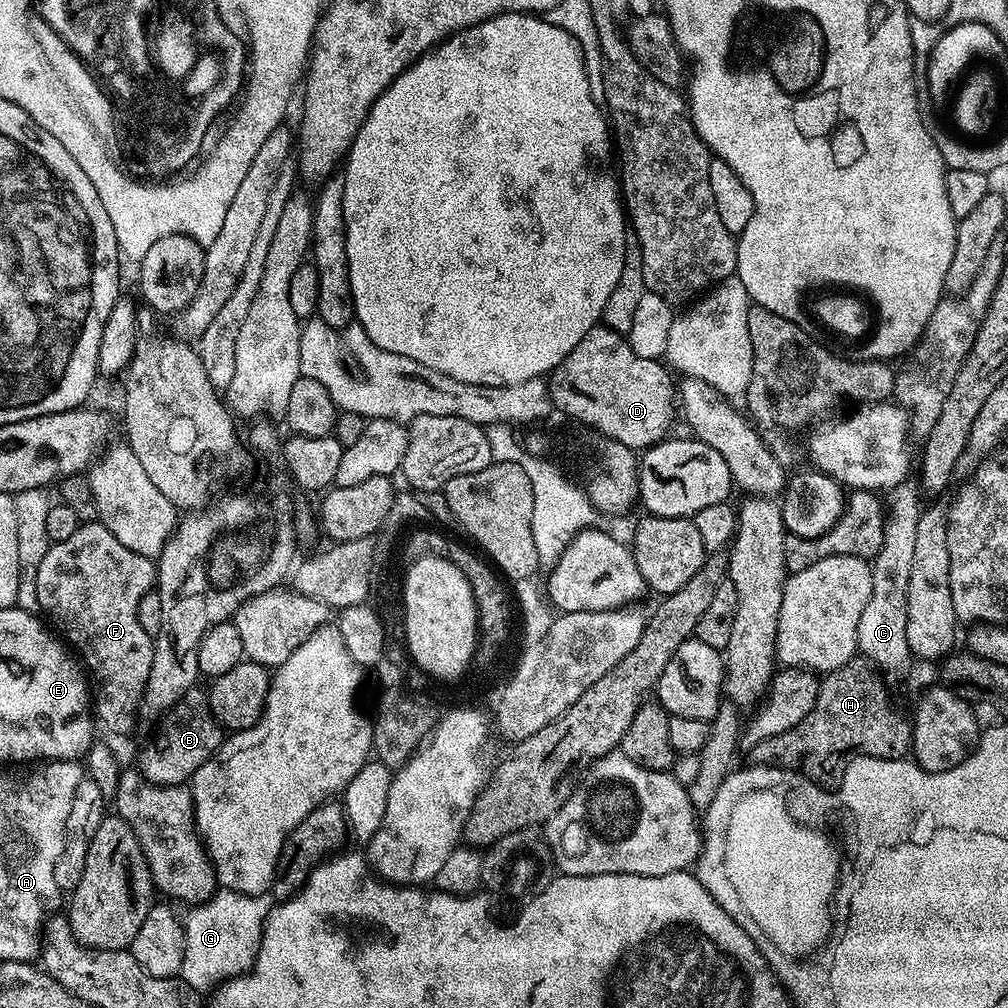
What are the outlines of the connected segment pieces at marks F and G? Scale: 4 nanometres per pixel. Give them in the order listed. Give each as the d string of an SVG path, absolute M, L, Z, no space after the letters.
M99 522L77 523L70 538L62 538L50 544L38 568L39 611L60 627L59 635L71 645L74 652L76 647L75 655L82 661L94 685L95 719L99 723L101 720L112 732L127 730L128 716L137 715L140 702L144 699L146 682L150 678L150 662L154 658L154 640L142 630L136 610L143 596L153 591L157 580L157 565L142 554L136 554L129 547L122 546L114 534Z
M221 889L203 904L193 905L183 919L184 956L180 967L181 980L196 992L208 994L236 976L243 976L252 968L261 948L265 920L274 907L269 893L243 895Z

